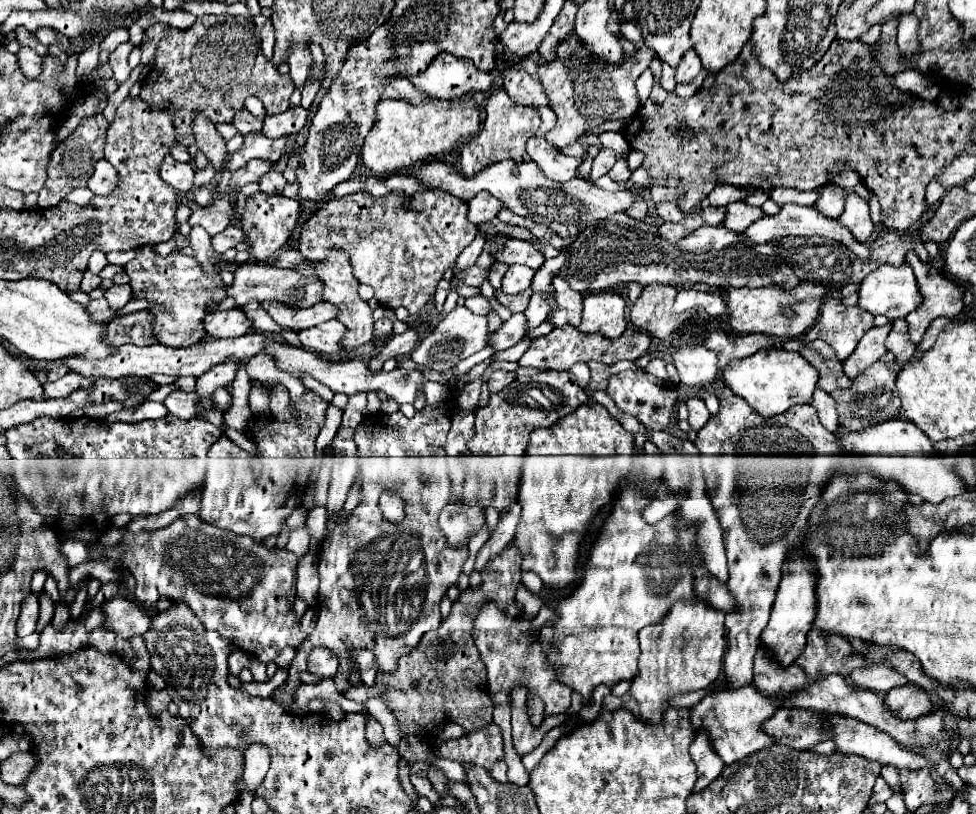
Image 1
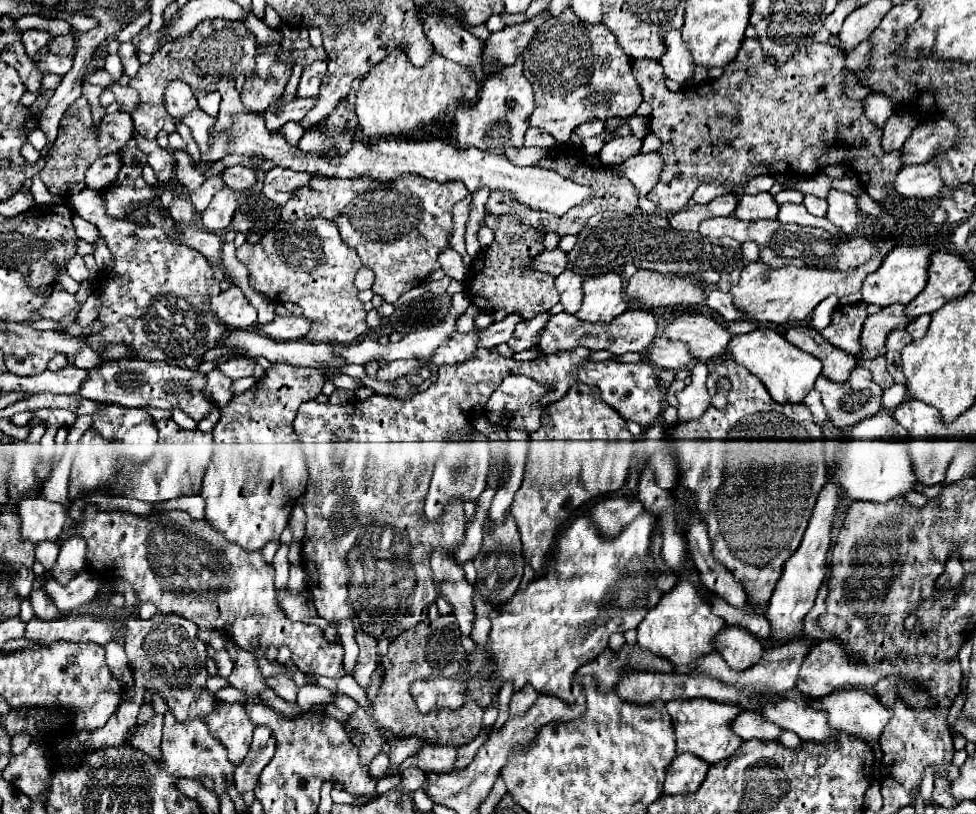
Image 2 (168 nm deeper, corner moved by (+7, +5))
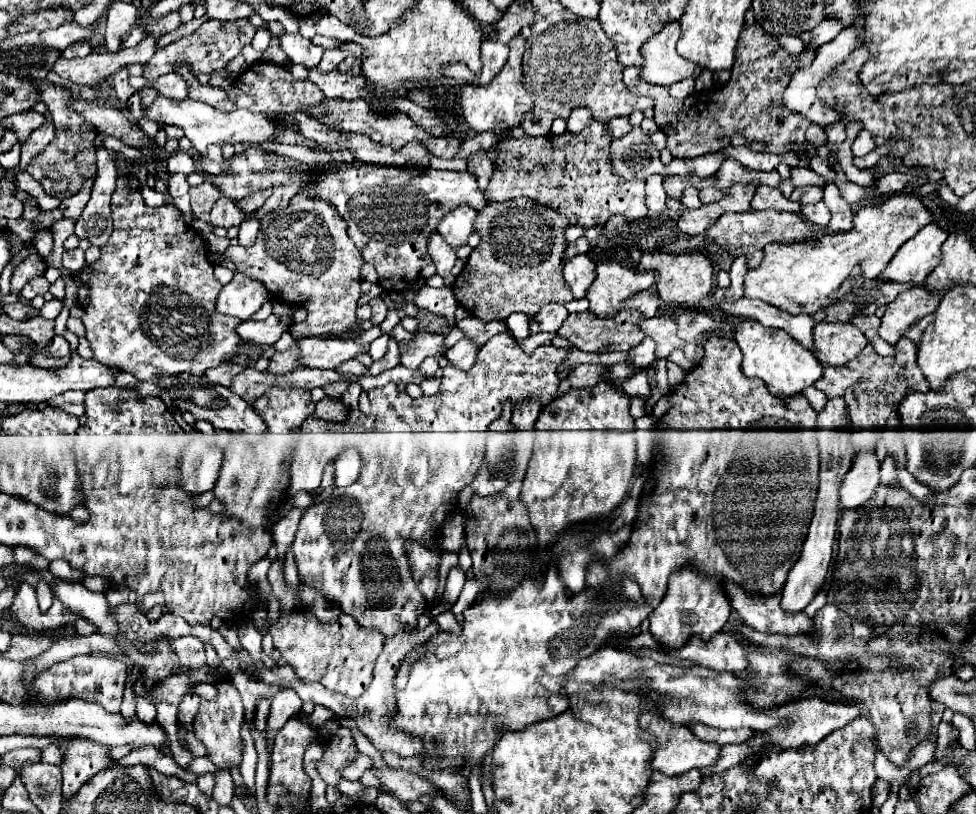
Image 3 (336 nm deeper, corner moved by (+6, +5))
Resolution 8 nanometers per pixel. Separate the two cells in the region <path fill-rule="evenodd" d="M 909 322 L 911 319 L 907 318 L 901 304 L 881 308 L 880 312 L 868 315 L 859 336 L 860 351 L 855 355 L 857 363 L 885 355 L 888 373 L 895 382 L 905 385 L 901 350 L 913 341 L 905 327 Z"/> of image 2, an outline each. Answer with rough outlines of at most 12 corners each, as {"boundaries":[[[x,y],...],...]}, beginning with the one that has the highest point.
{"boundaries":[[[901,304],[868,315],[859,336],[857,363],[885,355],[890,331],[903,328]],[[906,327],[896,328],[885,342],[888,373],[905,385],[901,350],[913,341]]]}

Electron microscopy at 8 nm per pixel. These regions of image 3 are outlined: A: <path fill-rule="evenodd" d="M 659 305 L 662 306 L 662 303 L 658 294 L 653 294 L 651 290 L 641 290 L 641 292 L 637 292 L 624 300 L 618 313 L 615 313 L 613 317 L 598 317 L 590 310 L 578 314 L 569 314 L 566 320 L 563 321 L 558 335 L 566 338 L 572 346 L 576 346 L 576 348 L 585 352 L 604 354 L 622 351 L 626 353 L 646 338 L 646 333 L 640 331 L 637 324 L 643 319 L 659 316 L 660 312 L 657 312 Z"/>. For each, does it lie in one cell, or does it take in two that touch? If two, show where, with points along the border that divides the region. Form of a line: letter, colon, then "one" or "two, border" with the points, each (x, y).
A: one

